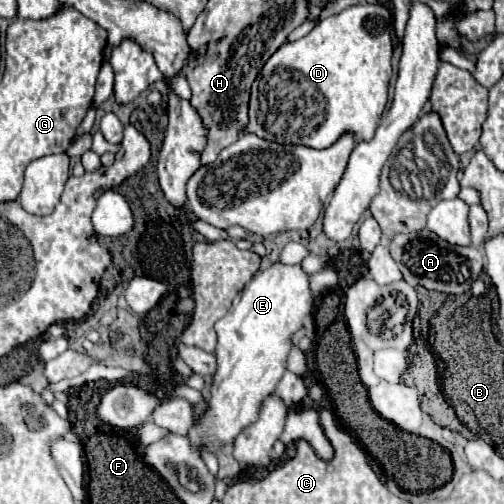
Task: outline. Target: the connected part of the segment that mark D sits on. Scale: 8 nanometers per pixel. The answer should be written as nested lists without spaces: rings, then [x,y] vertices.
[[[354,4],[344,12],[324,18],[310,34],[296,42],[288,42],[264,64],[260,76],[252,84],[250,122],[246,132],[264,140],[330,148],[342,134],[352,134],[356,142],[370,140],[378,128],[380,116],[388,102],[388,84],[392,76],[392,14],[380,4]]]

